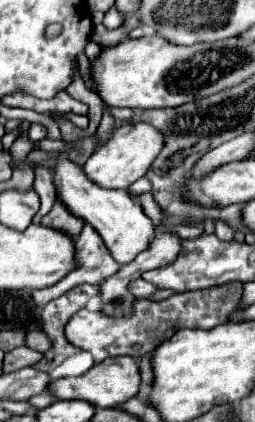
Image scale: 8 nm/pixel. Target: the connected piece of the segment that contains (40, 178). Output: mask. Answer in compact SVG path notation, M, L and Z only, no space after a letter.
M41 168L41 172L35 172L35 184L33 190L37 192L39 200L41 200L41 210L37 212L37 216L33 218L35 224L41 222L41 218L53 208L55 204L55 192L53 192L53 180L49 180L49 172L45 172L45 168Z

